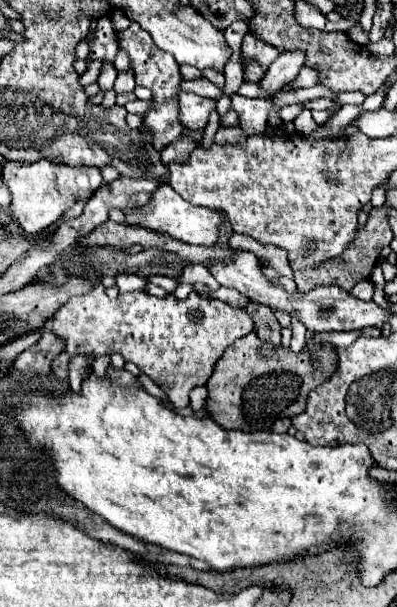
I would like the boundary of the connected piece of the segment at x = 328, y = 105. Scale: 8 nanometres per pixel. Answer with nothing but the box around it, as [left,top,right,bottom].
[304,99,336,115]

